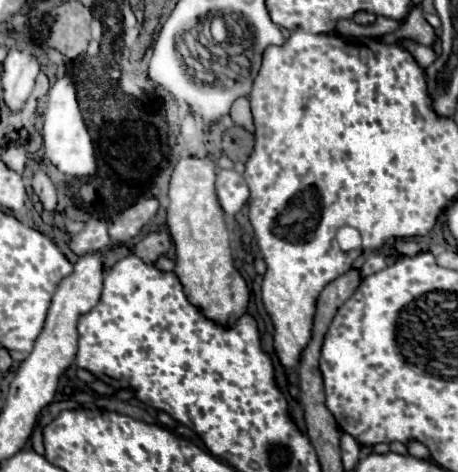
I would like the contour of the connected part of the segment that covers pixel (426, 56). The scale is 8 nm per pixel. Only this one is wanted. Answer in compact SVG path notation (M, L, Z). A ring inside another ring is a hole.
M401 40L403 46L411 46L411 54L415 54L415 60L421 64L421 66L429 66L437 60L437 54L433 52L433 48L425 48L421 44L415 44L413 40Z

